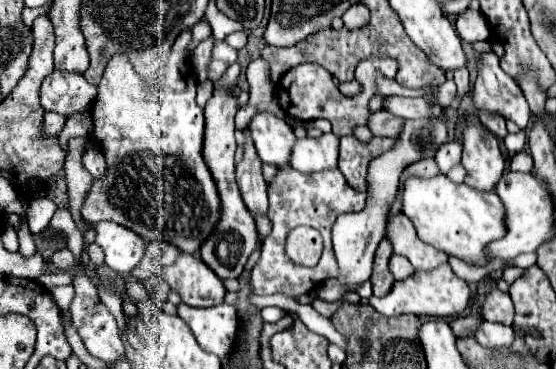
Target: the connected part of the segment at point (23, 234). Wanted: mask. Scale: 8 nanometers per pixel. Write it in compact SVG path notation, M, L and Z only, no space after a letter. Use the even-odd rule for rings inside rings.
M22 218L22 226L18 230L18 240L20 240L20 256L22 258L30 258L36 254L36 248L34 248L34 238L28 230L28 224L26 224L26 218Z

